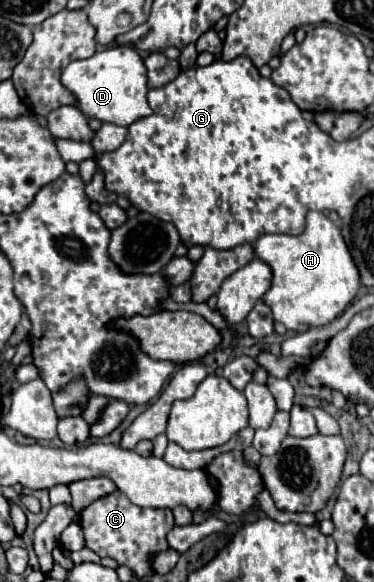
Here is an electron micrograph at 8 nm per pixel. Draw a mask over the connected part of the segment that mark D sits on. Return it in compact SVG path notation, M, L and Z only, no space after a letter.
M129 45L109 47L105 51L97 51L89 59L73 61L61 75L63 85L77 95L79 109L87 117L95 117L103 123L115 123L129 127L137 119L151 115L151 107L147 103L147 71L139 53Z

